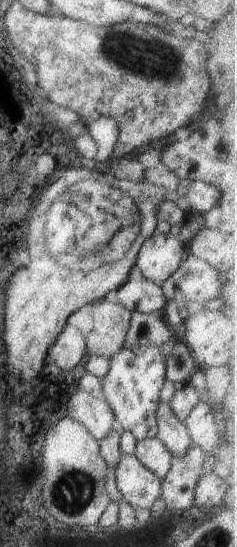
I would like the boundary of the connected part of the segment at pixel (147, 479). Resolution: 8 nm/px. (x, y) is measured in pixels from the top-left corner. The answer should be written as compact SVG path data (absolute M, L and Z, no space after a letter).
M123 455L116 469L117 487L133 509L151 509L162 494L162 480L134 455Z

